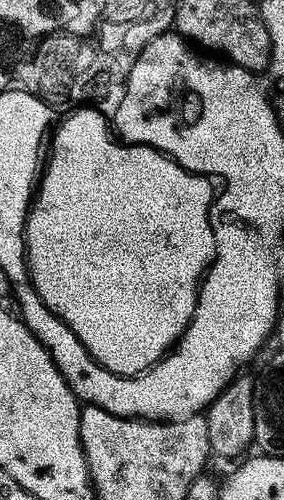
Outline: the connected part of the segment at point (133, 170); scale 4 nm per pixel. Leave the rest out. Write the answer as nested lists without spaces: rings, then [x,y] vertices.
[[[94,114],[79,115],[61,131],[60,138],[55,148],[47,159],[47,166],[43,171],[43,178],[39,183],[33,205],[29,209],[29,220],[25,226],[25,248],[29,254],[29,276],[33,279],[35,289],[39,297],[43,297],[43,305],[55,313],[70,327],[83,341],[89,355],[99,365],[103,365],[111,373],[123,377],[127,381],[141,379],[141,377],[153,377],[153,373],[159,369],[161,353],[165,347],[183,333],[183,339],[187,339],[191,327],[197,321],[203,291],[205,285],[219,261],[219,241],[217,241],[217,229],[213,221],[215,207],[221,205],[221,197],[211,197],[211,177],[205,171],[191,169],[189,173],[183,169],[185,163],[177,161],[175,157],[161,155],[157,151],[137,151],[135,145],[118,141],[110,131],[109,126],[102,126],[102,121]]]

